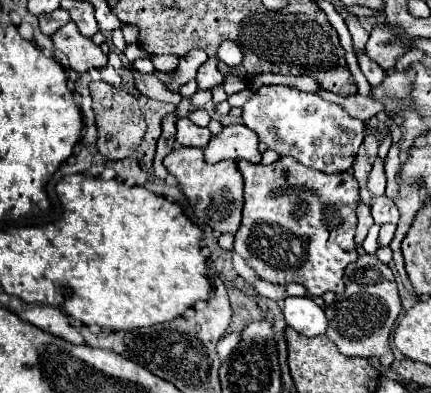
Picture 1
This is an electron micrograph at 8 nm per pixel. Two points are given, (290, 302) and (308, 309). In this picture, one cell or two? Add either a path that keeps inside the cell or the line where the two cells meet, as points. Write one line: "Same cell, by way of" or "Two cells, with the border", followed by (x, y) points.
Same cell, by way of (299, 304)

